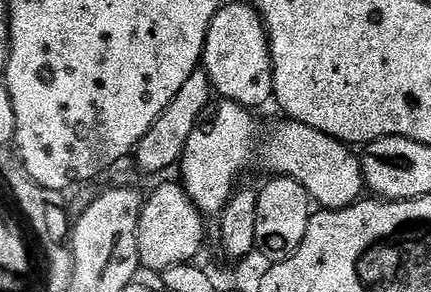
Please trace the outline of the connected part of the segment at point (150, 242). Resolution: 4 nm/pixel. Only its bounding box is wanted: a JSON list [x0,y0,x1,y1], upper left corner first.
[138,180,206,271]

